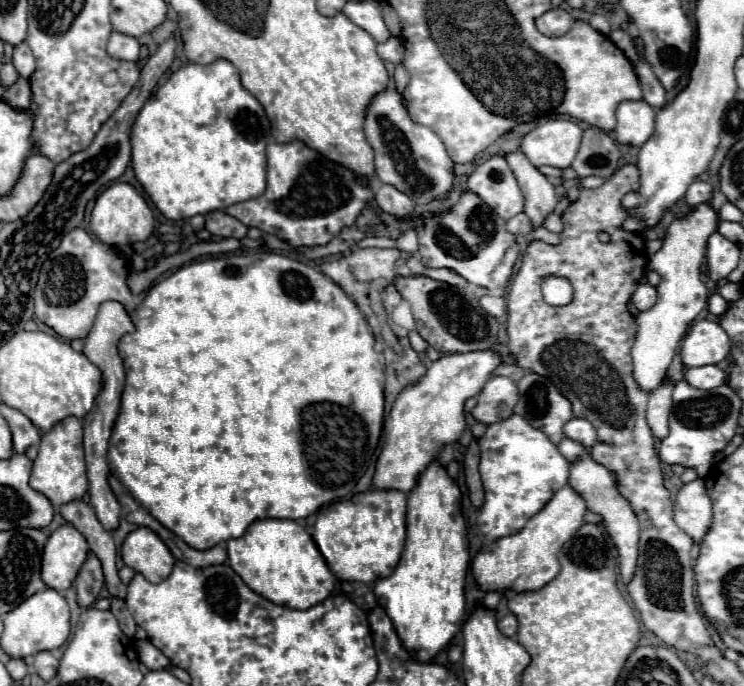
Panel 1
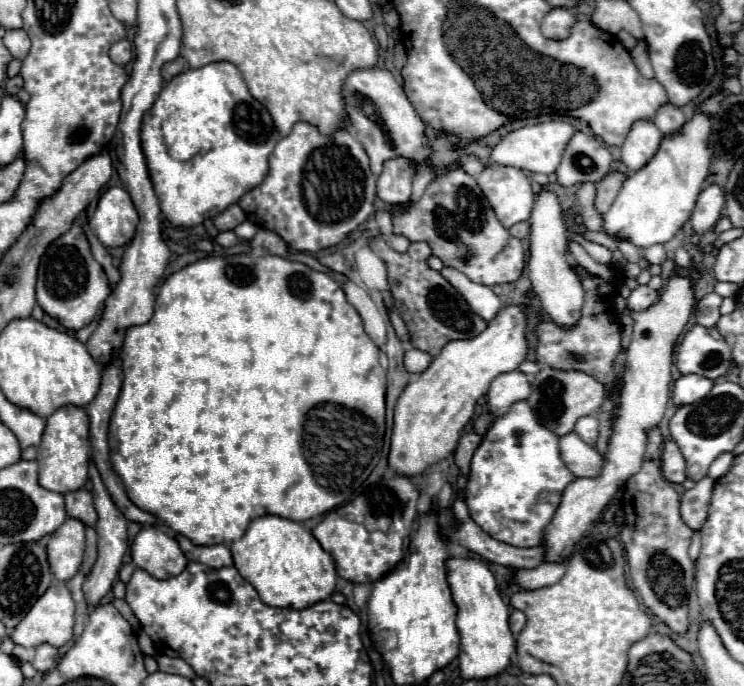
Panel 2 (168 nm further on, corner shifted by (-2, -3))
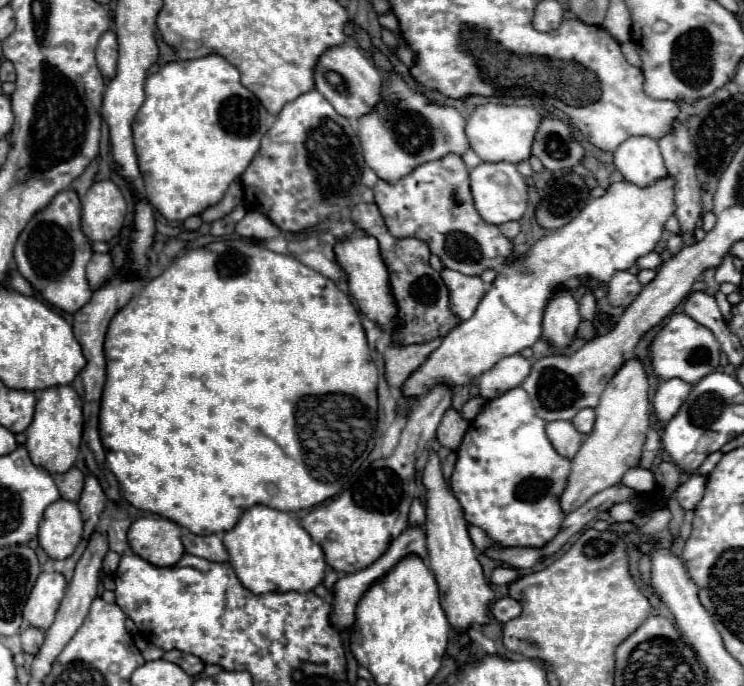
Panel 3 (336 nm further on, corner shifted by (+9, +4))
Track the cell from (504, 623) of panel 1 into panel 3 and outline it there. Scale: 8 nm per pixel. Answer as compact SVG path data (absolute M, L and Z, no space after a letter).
M502 597L502 599L496 599L496 601L492 603L492 615L494 615L500 623L506 623L506 621L518 617L520 611L522 611L522 609L520 609L518 601L514 601L512 597Z

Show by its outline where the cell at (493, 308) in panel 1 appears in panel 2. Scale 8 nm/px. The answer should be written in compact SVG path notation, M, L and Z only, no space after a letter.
M443 268L441 274L451 282L451 286L455 286L455 290L459 290L459 294L463 294L471 310L475 310L475 314L479 314L485 322L491 322L503 308L503 302L489 286L471 282L465 274L455 268Z

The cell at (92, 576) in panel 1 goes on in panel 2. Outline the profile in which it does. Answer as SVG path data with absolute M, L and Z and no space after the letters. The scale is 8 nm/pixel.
M89 526L87 528L87 550L85 550L85 560L83 560L83 566L81 566L81 572L87 574L91 570L91 566L95 564L95 558L97 558L97 534L95 534L95 528Z

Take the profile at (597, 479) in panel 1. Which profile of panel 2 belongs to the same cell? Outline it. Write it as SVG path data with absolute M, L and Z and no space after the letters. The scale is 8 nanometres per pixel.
M575 432L565 434L559 442L561 458L565 466L577 476L577 478L593 478L599 474L603 458L595 450L595 446L585 444Z

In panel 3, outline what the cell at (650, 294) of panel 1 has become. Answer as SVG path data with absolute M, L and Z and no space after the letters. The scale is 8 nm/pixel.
M618 271L610 283L608 283L608 299L614 307L628 307L636 295L642 291L642 285L638 283L636 275L628 271Z

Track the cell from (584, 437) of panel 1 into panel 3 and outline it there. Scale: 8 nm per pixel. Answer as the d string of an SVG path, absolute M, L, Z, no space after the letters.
M584 409L584 411L578 411L576 417L572 419L572 425L576 427L576 431L580 433L590 433L592 427L594 427L594 409Z

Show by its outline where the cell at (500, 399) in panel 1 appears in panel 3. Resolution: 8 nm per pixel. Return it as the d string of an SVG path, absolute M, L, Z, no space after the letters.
M522 355L504 357L500 363L496 363L496 367L478 377L480 397L484 397L486 401L500 397L504 391L522 385L528 371L530 371L530 361L524 359Z

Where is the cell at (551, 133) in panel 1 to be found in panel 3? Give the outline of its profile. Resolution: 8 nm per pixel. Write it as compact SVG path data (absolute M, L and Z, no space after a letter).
M484 105L478 107L468 123L466 123L466 137L470 147L476 155L486 163L508 161L518 165L520 161L528 161L532 155L532 143L536 131L542 123L542 115L532 107L512 107L512 105Z

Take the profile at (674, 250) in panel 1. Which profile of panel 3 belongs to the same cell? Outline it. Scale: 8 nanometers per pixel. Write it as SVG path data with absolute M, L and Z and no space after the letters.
M632 357L616 371L616 375L606 385L596 407L594 429L572 459L572 471L568 475L566 489L560 495L560 507L564 515L582 507L592 495L616 485L628 469L638 465L642 443L650 427L650 409L652 401L648 373L644 369L644 363L638 357Z

